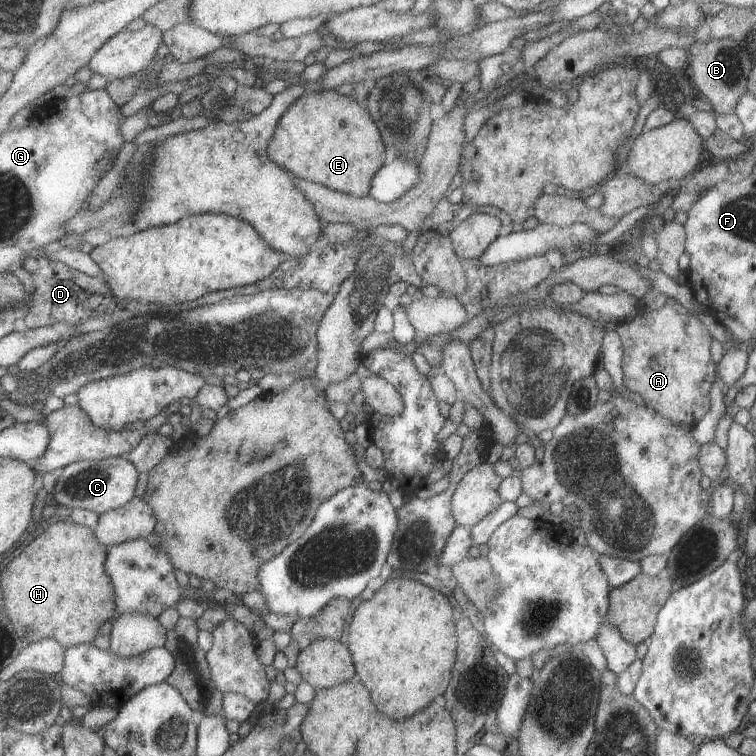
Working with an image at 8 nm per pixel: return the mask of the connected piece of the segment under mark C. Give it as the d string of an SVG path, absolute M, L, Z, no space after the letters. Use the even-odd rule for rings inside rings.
M109 457L102 461L85 459L68 464L57 473L55 504L72 509L91 509L99 514L117 510L132 501L139 482L139 469L123 457Z

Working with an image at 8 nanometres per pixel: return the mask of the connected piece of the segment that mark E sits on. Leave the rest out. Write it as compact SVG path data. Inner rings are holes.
M324 89L307 94L289 108L279 121L268 151L276 163L291 171L294 176L323 184L337 192L365 198L371 195L373 178L376 178L377 172L385 165L385 148L381 130L369 110L365 110L355 97L339 94L335 89Z

